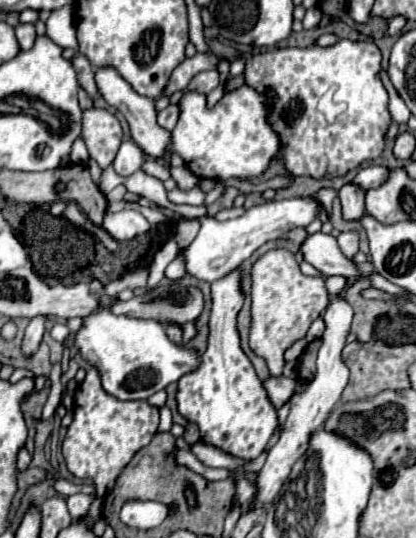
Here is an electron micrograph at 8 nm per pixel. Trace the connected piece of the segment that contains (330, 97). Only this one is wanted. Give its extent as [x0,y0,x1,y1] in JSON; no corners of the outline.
[245,40,393,178]

